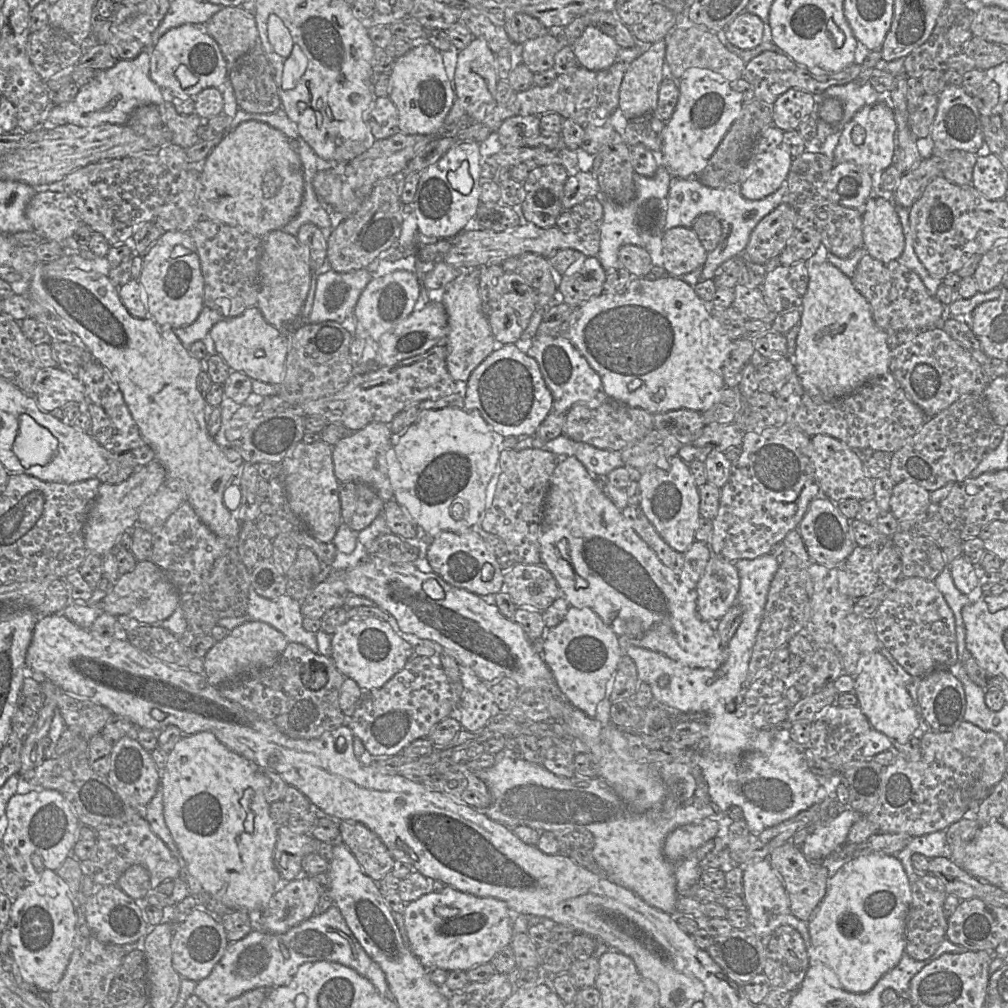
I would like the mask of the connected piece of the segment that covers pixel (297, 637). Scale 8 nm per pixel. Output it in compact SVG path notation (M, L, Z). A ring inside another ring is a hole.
M254 588L249 589L249 601L245 615L249 621L261 621L269 624L279 632L281 632L289 642L302 644L315 653L319 653L319 648L316 636L313 633L306 631L303 627L304 616L301 612L301 607L297 600L287 594L281 595L276 599L267 599L256 593Z

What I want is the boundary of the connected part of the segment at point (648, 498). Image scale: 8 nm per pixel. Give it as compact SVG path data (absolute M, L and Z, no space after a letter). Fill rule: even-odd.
M675 455L669 460L667 468L658 466L648 468L641 473L637 482L640 487L640 507L648 520L669 546L680 553L685 553L695 541L695 533L700 520L699 491L689 464L684 462L679 455Z

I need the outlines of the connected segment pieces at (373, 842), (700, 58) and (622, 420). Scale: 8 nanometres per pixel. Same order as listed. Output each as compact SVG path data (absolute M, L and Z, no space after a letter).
M341 821L340 840L352 852L363 872L375 882L378 883L392 871L393 856L367 826L353 821Z
M676 15L676 25L665 37L666 60L675 78L680 79L690 68L703 68L723 76L733 83L743 78L746 62L731 52L719 39L718 34L704 26L693 24L687 16Z
M600 393L590 402L577 403L565 415L562 434L599 449L622 451L653 428L654 415Z

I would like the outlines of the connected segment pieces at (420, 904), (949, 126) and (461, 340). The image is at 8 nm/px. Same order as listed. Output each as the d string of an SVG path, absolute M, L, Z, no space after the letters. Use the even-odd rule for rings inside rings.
M445 886L440 891L432 891L408 903L404 912L404 924L411 951L427 970L468 971L474 966L491 962L501 949L510 944L514 936L514 915L502 900L477 897Z
M946 84L939 95L937 114L930 136L938 151L963 150L977 154L984 146L981 115L974 99L962 86Z
M465 270L451 281L442 291L441 303L448 318L448 335L443 345L447 349L447 368L457 382L467 382L471 373L497 348L487 317L483 311L479 290L478 270Z

